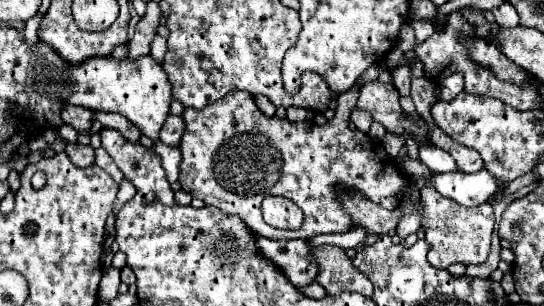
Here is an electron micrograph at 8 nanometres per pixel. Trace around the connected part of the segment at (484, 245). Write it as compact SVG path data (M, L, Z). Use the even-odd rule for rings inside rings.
M428 186L420 190L420 200L424 206L422 228L430 244L430 262L434 268L448 268L450 264L482 264L490 252L492 230L494 230L494 212L492 204L480 204L476 208L464 208L452 198L442 196L436 188ZM440 210L446 210L440 212ZM460 244L460 248L458 248Z

